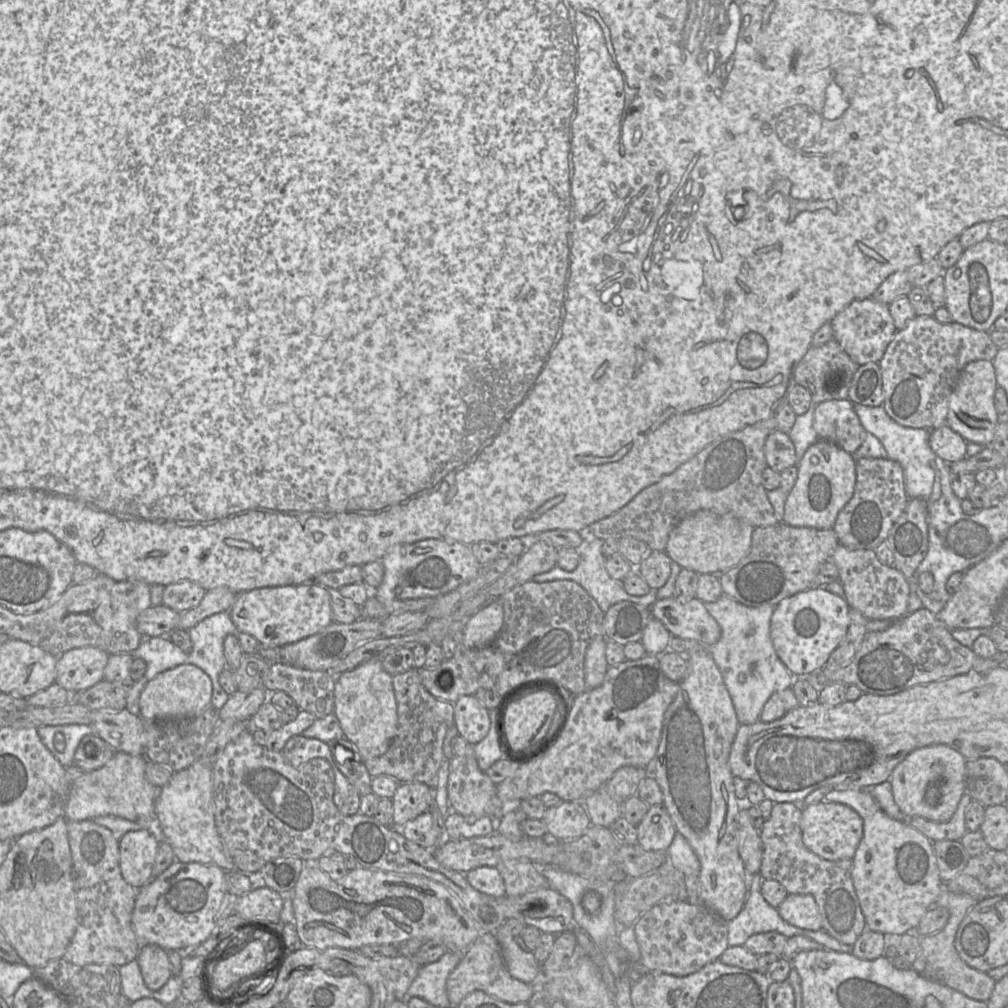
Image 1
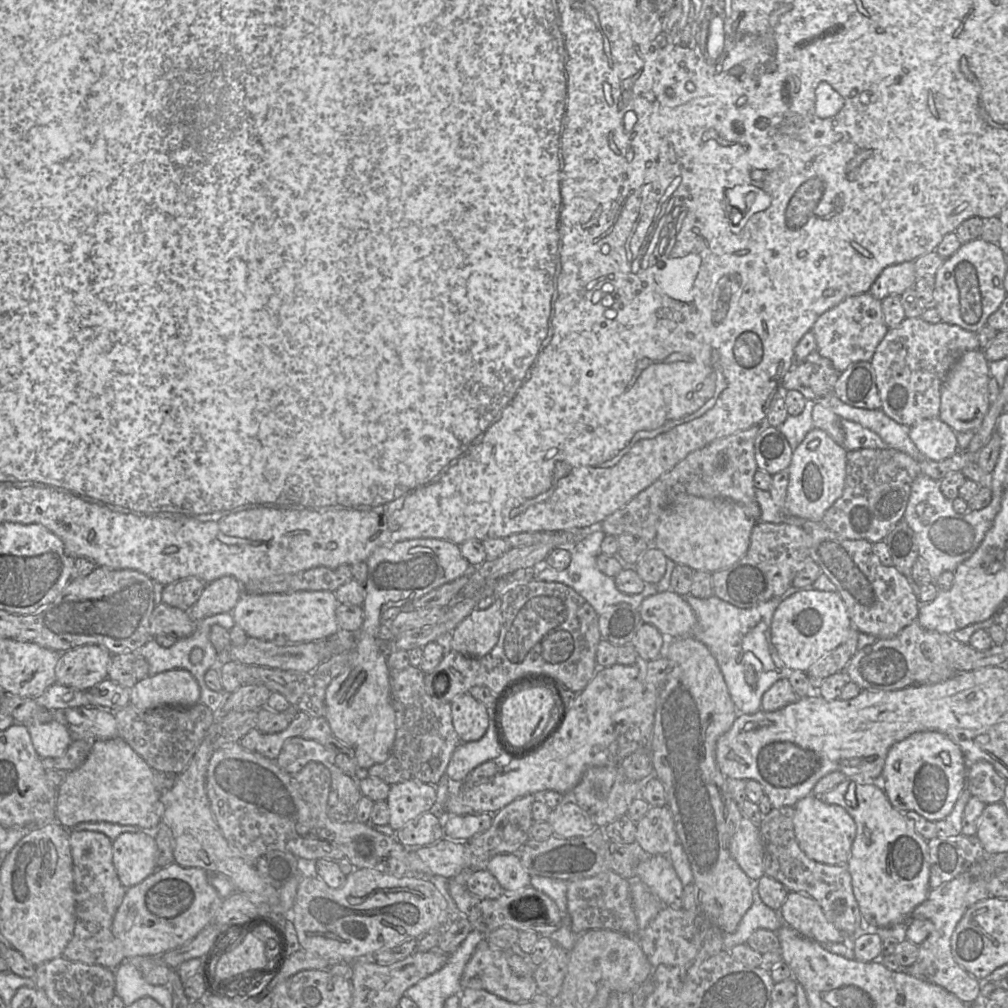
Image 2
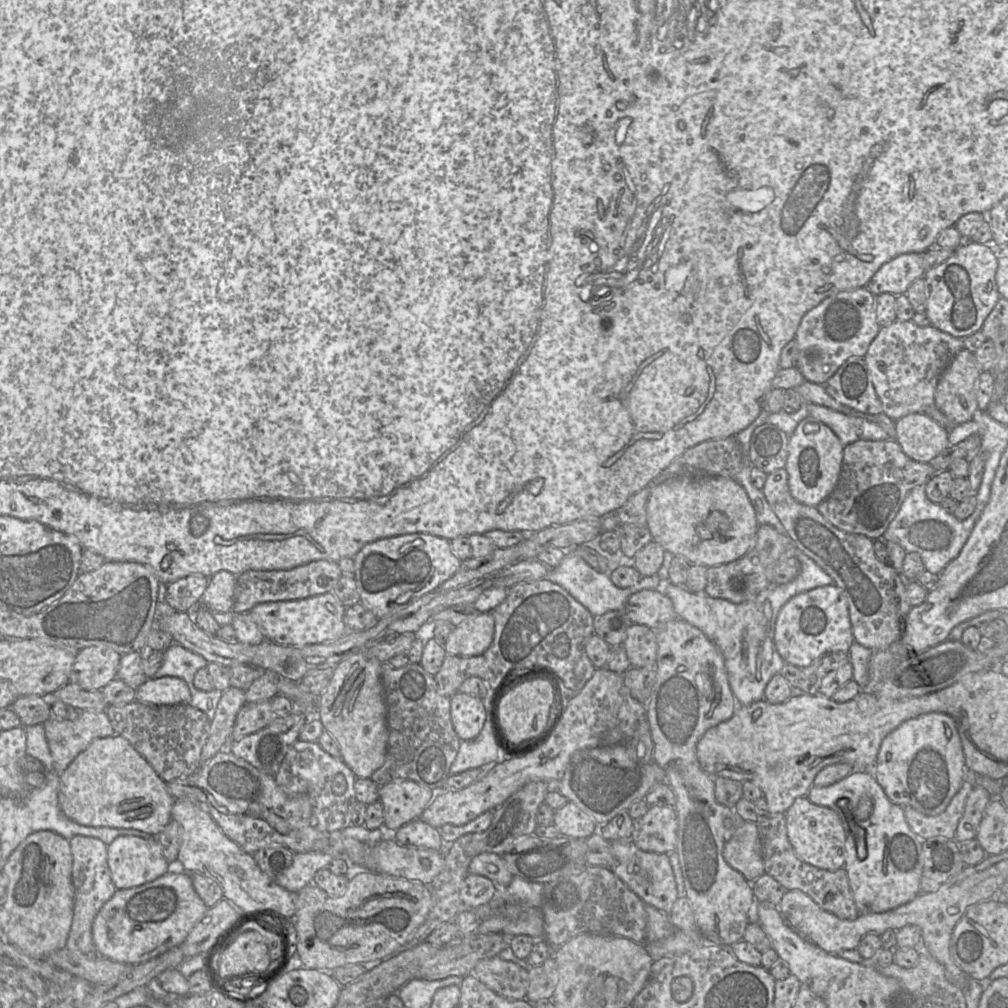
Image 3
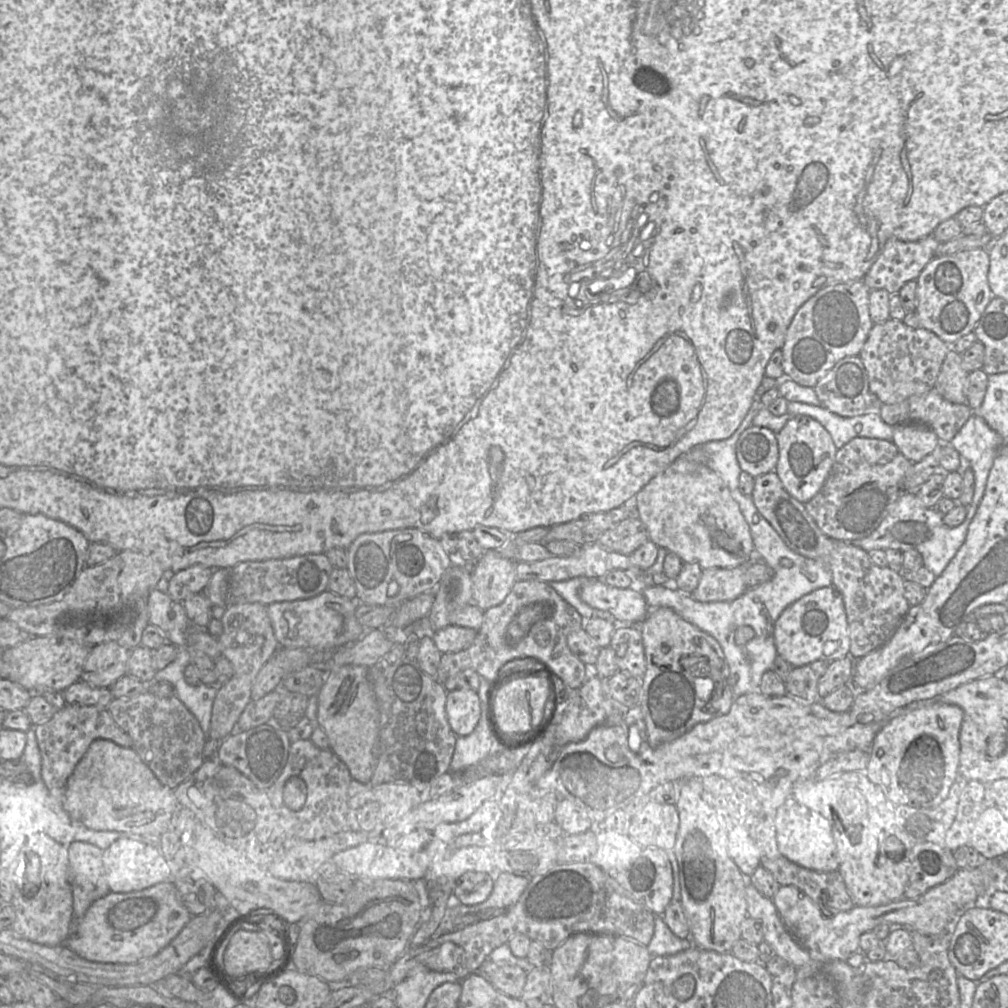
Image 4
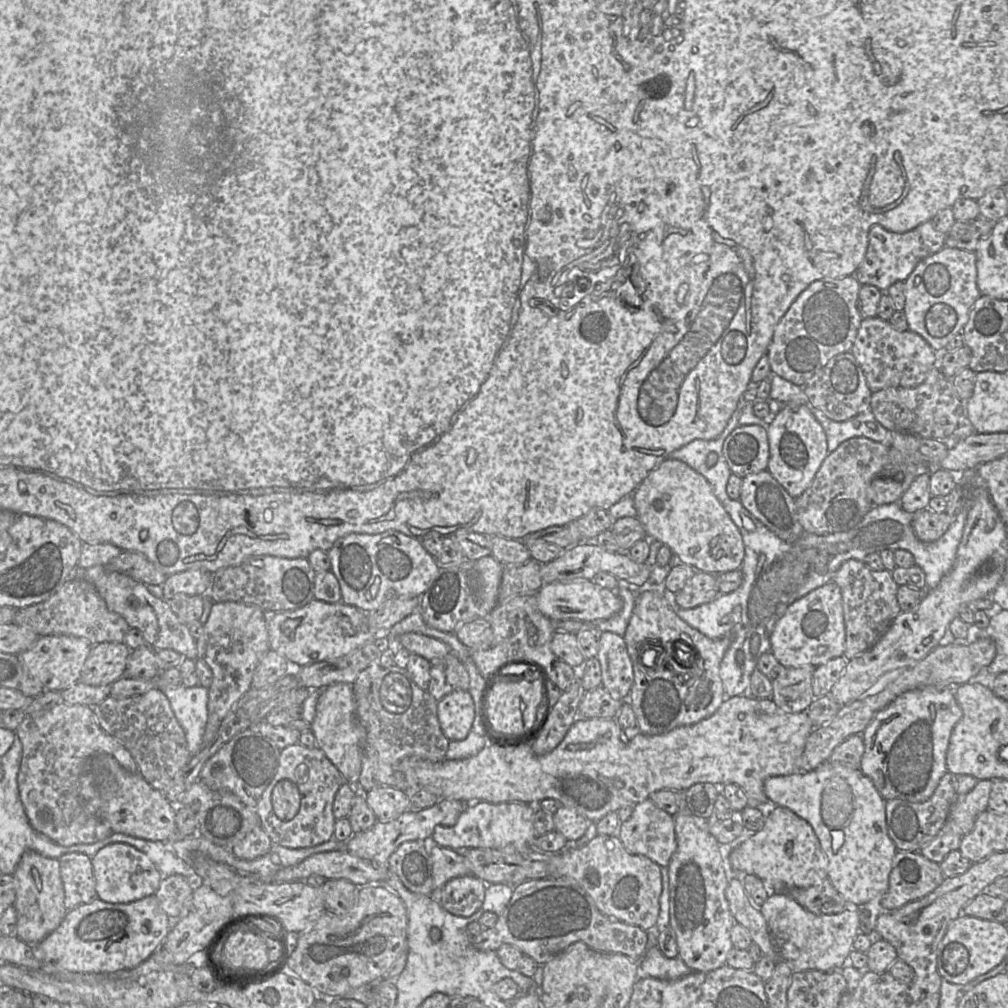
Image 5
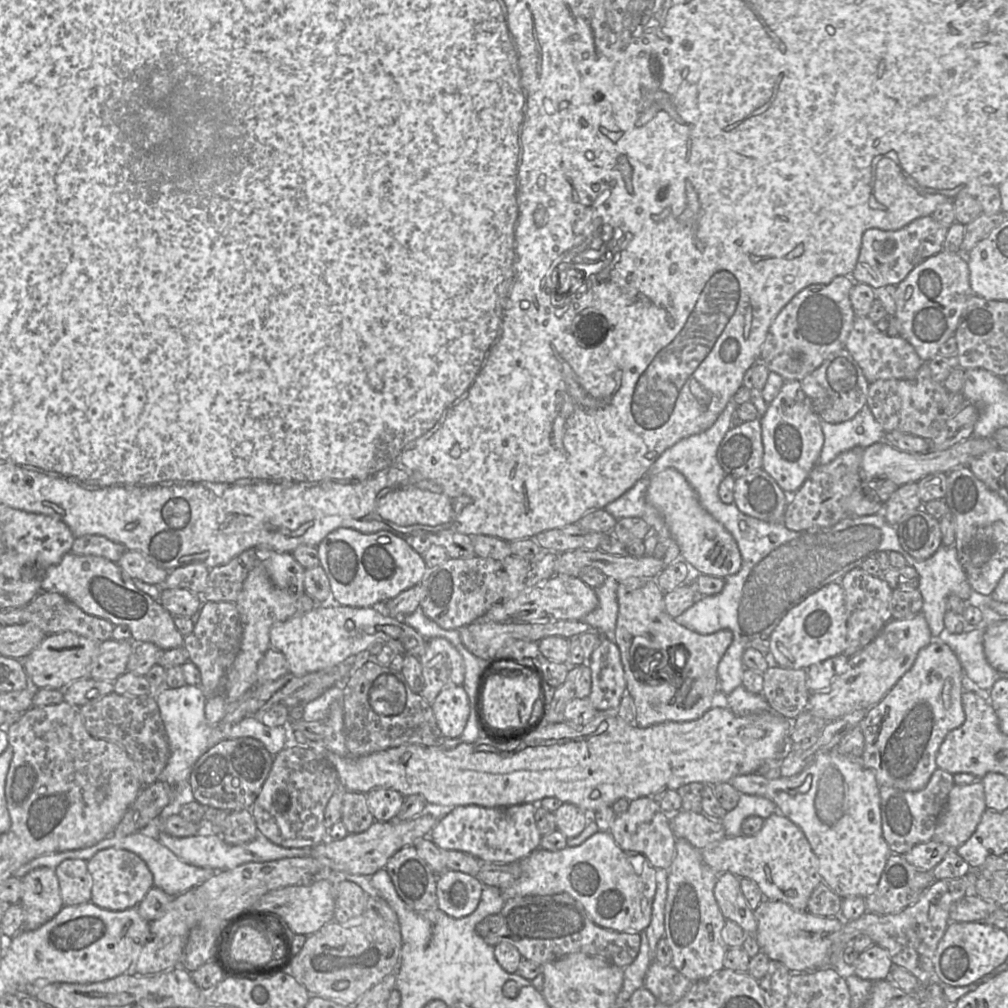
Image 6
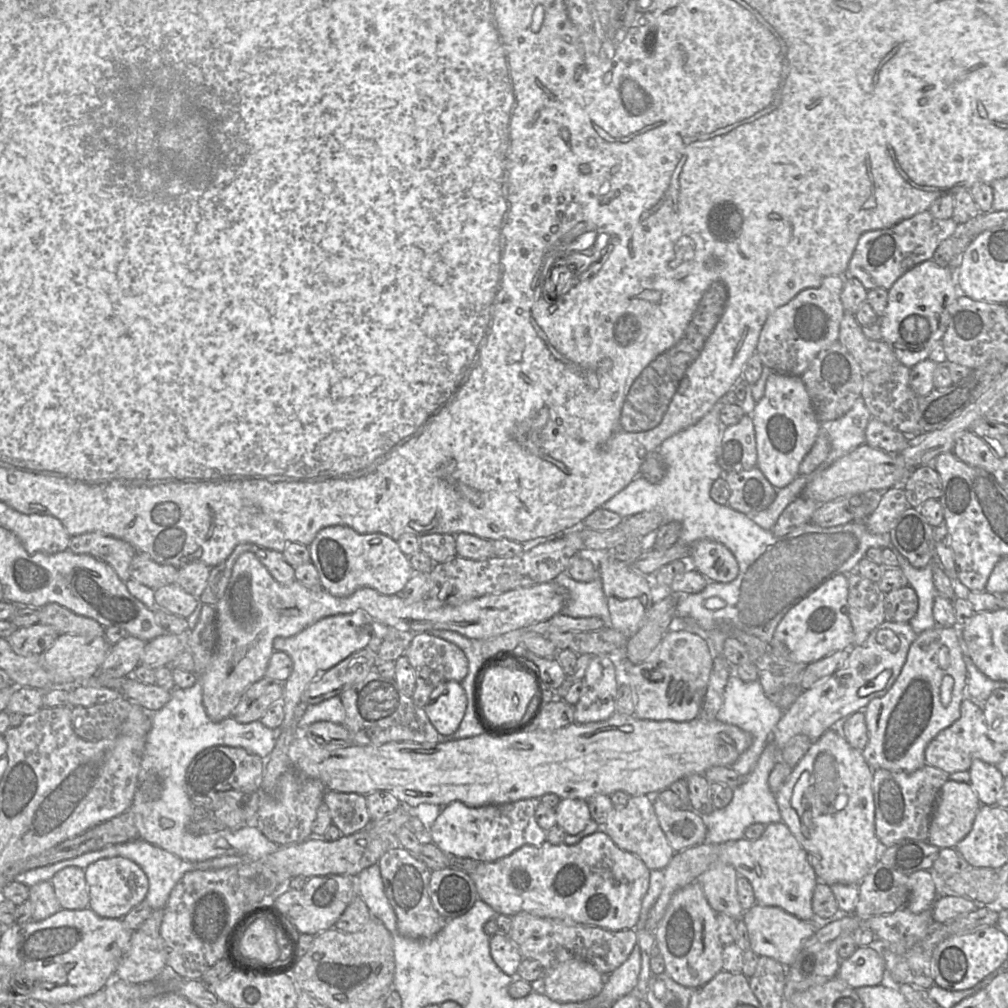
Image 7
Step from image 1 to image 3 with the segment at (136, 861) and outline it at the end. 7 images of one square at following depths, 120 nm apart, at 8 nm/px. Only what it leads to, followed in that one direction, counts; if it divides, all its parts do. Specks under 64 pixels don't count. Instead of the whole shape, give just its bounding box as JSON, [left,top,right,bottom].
[107,835,172,890]

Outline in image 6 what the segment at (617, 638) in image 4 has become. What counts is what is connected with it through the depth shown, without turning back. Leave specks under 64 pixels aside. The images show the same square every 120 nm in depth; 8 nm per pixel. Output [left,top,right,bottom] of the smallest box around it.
[587,637,626,712]

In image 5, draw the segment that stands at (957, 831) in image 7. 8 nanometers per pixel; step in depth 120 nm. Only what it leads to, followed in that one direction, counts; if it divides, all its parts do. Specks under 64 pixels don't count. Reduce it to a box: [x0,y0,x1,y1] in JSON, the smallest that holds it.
[948,780,991,836]

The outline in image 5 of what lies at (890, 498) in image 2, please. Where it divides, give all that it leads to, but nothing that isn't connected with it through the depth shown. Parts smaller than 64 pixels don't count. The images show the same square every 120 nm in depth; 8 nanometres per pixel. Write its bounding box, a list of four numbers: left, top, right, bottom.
[795,437,890,535]

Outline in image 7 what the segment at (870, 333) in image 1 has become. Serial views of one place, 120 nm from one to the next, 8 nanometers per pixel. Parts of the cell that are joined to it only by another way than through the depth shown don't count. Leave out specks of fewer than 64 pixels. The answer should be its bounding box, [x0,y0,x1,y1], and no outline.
[756,276,845,377]

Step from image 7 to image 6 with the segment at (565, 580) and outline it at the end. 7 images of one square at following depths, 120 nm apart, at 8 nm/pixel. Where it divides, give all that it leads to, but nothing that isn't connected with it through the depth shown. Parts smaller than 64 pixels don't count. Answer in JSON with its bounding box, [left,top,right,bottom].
[579,577,618,639]

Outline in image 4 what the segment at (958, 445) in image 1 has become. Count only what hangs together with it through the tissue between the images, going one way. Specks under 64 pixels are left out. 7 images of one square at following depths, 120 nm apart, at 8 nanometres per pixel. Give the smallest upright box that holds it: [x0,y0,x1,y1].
[893,423,943,462]

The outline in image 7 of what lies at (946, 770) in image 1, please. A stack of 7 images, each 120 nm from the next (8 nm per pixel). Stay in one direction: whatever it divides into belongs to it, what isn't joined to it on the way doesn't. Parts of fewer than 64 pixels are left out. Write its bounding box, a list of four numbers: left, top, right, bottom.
[862,626,966,773]

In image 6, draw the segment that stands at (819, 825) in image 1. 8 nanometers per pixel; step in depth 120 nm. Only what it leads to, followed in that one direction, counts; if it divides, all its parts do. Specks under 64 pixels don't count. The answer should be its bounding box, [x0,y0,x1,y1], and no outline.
[701,812,821,911]

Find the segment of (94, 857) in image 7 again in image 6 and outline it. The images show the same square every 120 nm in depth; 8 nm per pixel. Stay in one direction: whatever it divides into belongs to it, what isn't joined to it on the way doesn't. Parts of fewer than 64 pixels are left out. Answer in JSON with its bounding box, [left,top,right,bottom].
[68,832,215,897]

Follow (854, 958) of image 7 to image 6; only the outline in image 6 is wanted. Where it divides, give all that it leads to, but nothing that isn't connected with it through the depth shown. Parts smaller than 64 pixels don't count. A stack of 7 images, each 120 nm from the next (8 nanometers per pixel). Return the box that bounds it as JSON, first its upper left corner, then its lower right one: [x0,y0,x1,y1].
[851,944,892,982]

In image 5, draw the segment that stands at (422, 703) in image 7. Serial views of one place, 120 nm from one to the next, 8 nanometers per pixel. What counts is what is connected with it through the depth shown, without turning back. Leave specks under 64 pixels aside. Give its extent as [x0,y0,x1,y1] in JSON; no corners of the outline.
[427,652,469,701]

